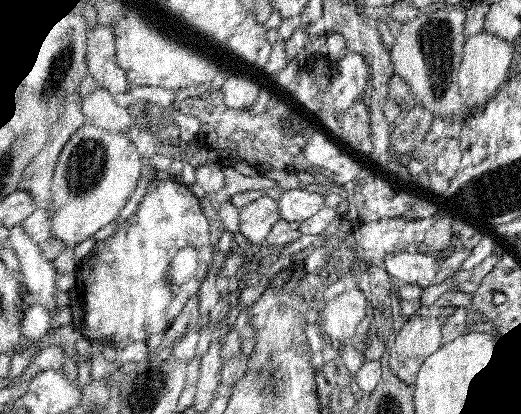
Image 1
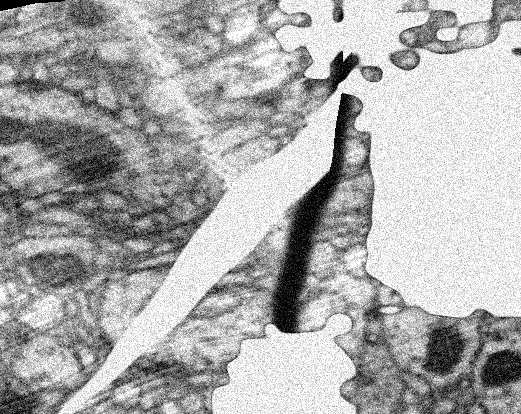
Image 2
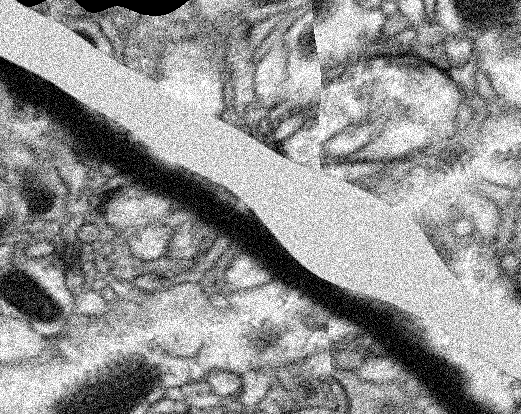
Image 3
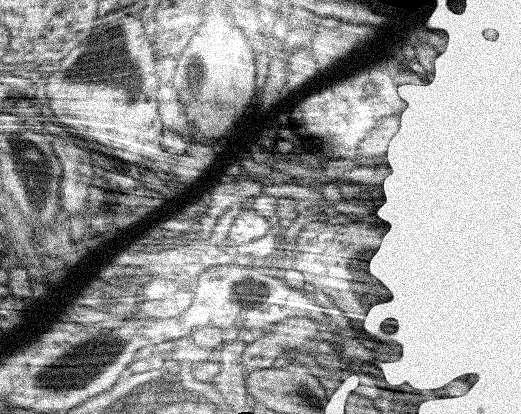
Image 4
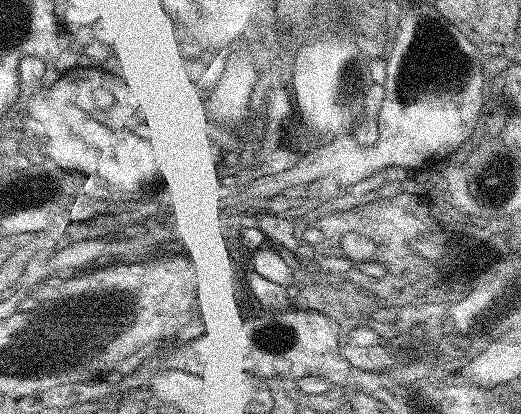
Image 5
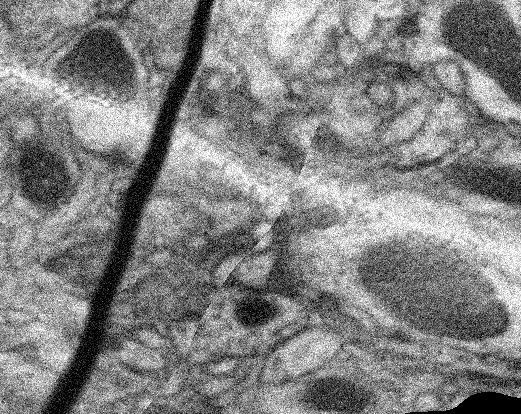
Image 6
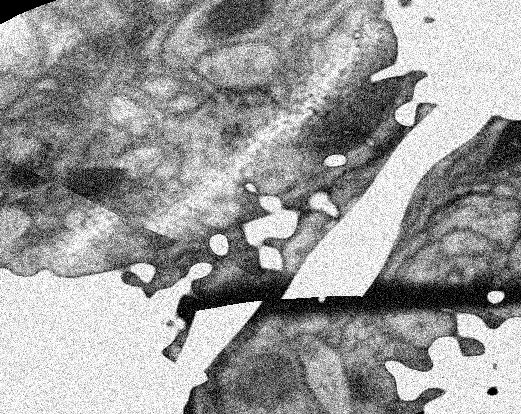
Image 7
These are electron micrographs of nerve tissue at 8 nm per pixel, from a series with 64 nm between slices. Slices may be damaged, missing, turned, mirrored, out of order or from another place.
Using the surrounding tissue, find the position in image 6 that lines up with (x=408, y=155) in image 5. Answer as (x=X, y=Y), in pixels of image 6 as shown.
(x=141, y=145)

